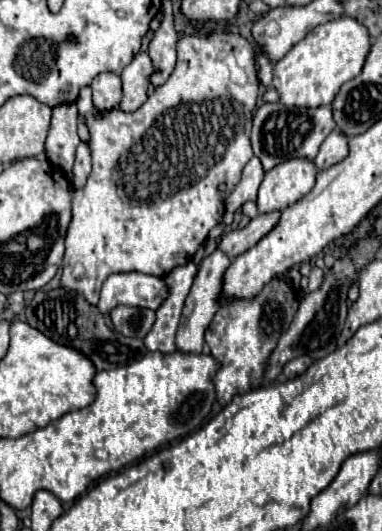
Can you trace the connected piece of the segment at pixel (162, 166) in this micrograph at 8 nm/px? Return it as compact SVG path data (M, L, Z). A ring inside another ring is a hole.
M209 31L205 35L199 35L199 33L185 35L177 43L177 67L175 67L175 71L171 73L171 77L167 79L167 83L161 85L161 87L157 87L151 93L151 97L137 111L131 111L131 113L125 113L121 109L101 111L101 109L97 109L93 105L91 89L85 87L79 93L77 109L83 115L85 125L87 125L89 135L91 135L89 147L91 147L91 157L93 157L93 171L91 171L85 187L73 191L73 219L71 219L71 227L67 231L67 239L65 239L65 257L63 257L61 285L67 287L67 289L71 289L71 291L79 291L89 303L97 303L103 281L109 275L113 275L113 273L143 271L143 273L149 273L149 275L163 275L165 277L173 267L185 265L187 261L191 261L191 257L195 255L195 251L207 239L209 231L223 219L225 201L233 193L235 185L241 181L243 167L253 157L251 135L249 133L251 133L253 111L257 107L257 97L259 97L259 79L257 79L257 67L255 67L255 49L253 49L253 45L245 37L241 37L239 33L231 33L231 31ZM219 183L225 183L227 189L225 191L219 191L217 189Z

